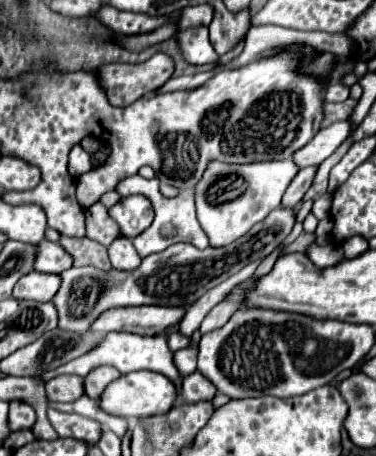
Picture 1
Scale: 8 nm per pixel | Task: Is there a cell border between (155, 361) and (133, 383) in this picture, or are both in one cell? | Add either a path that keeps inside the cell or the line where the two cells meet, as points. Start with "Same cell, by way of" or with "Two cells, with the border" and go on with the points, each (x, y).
Two cells, with the border (122, 374), (129, 374), (135, 371), (142, 370), (156, 371), (157, 373), (160, 373), (161, 375), (165, 375), (165, 377), (168, 377), (179, 390)

